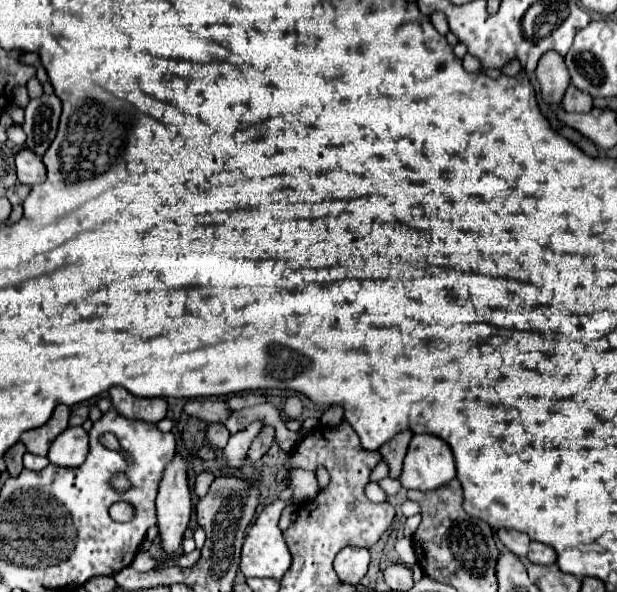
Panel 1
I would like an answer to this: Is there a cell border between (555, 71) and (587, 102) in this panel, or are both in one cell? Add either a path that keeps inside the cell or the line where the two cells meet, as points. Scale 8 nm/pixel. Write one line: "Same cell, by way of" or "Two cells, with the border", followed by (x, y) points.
Two cells, with the border (559, 107), (560, 102), (563, 100), (563, 97), (565, 96), (567, 87), (569, 87), (571, 83)

